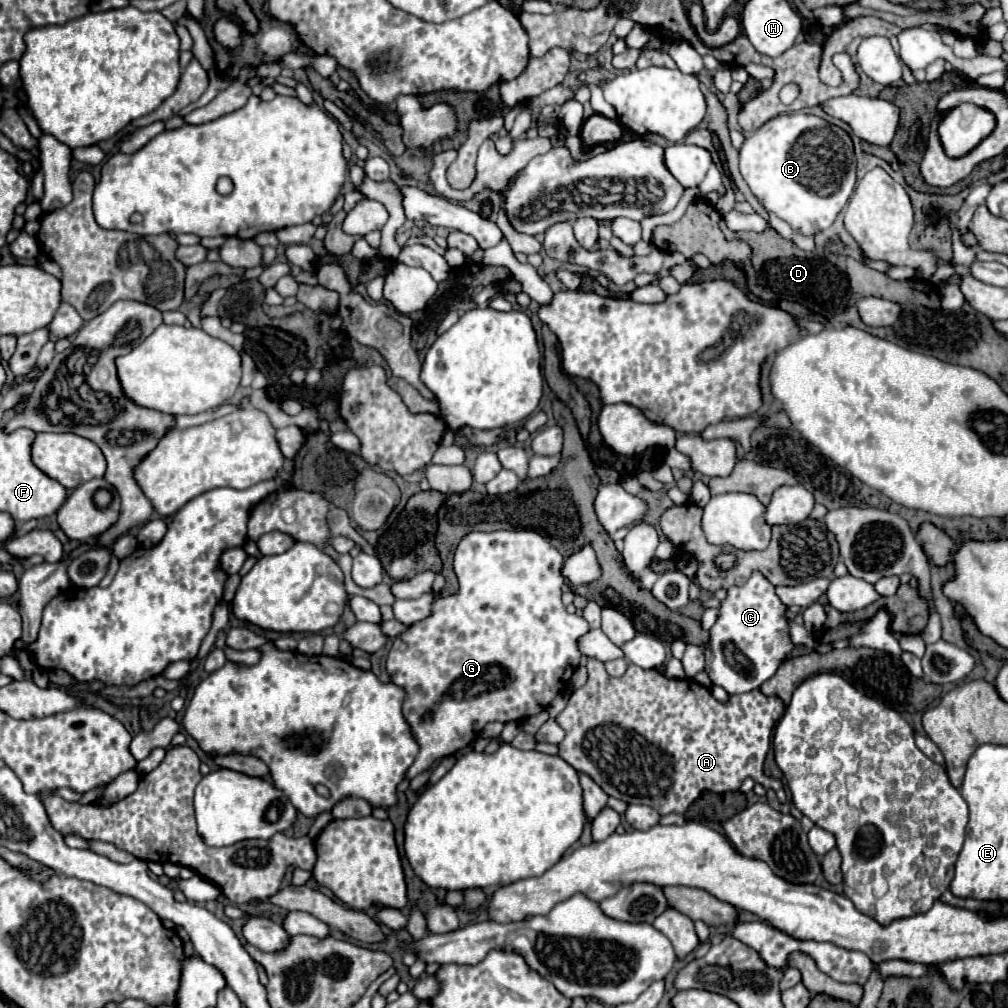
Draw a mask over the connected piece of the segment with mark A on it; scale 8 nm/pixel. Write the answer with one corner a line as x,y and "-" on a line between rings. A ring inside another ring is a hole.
588,659
586,667
586,685
570,695
566,709
556,719
566,731
564,741
558,745
558,755
576,771
588,773
610,797
626,803
642,803
654,807
660,815
668,815
686,813
702,791
738,791
746,777
752,777
766,789
782,789
782,781
764,775
762,769
774,725
784,715
780,697
766,697
756,689
748,695
732,695
728,705
722,705
694,679
668,679
656,669
644,671
636,665
630,665
628,671
616,679
606,673
604,663
598,659

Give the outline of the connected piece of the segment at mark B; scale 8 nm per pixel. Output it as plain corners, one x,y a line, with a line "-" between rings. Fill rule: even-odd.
786,113
766,121
760,129
748,135
740,149
740,173
766,211
776,213
790,223
792,229
812,237
816,231
828,229
848,203
856,183
856,157
852,139
844,129
812,113

